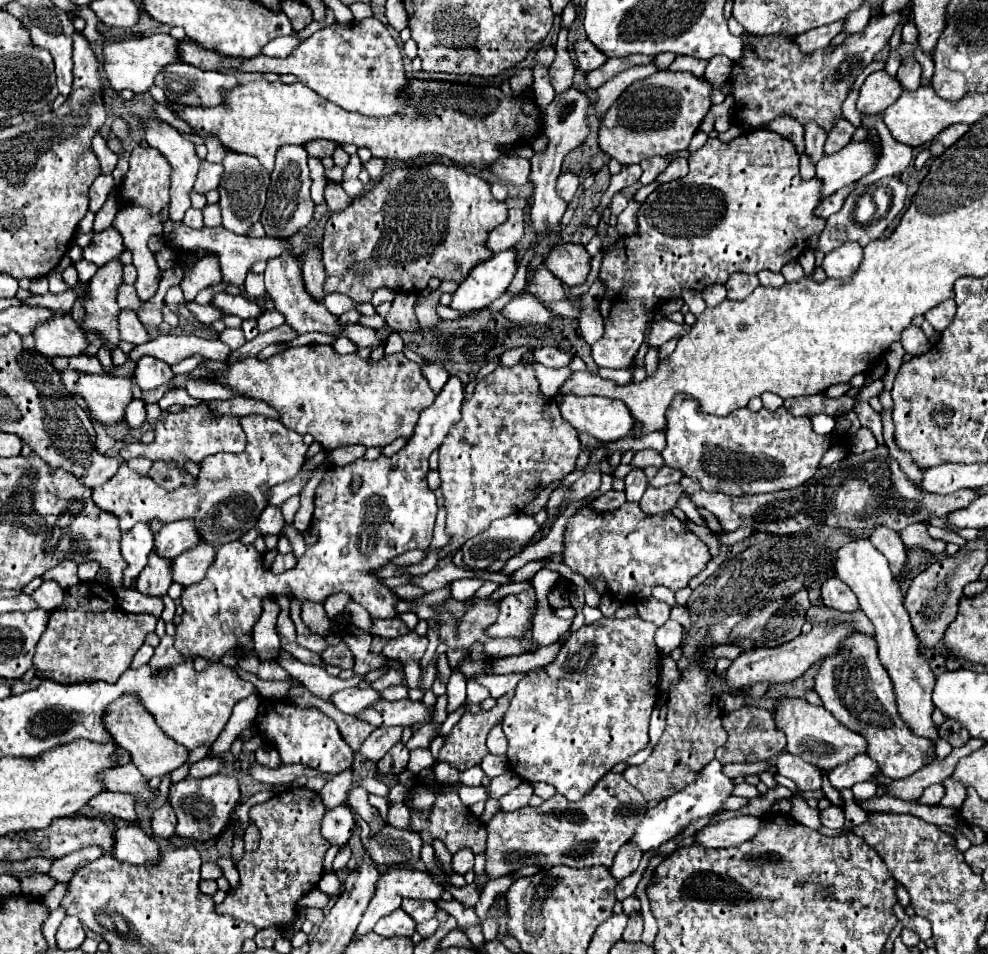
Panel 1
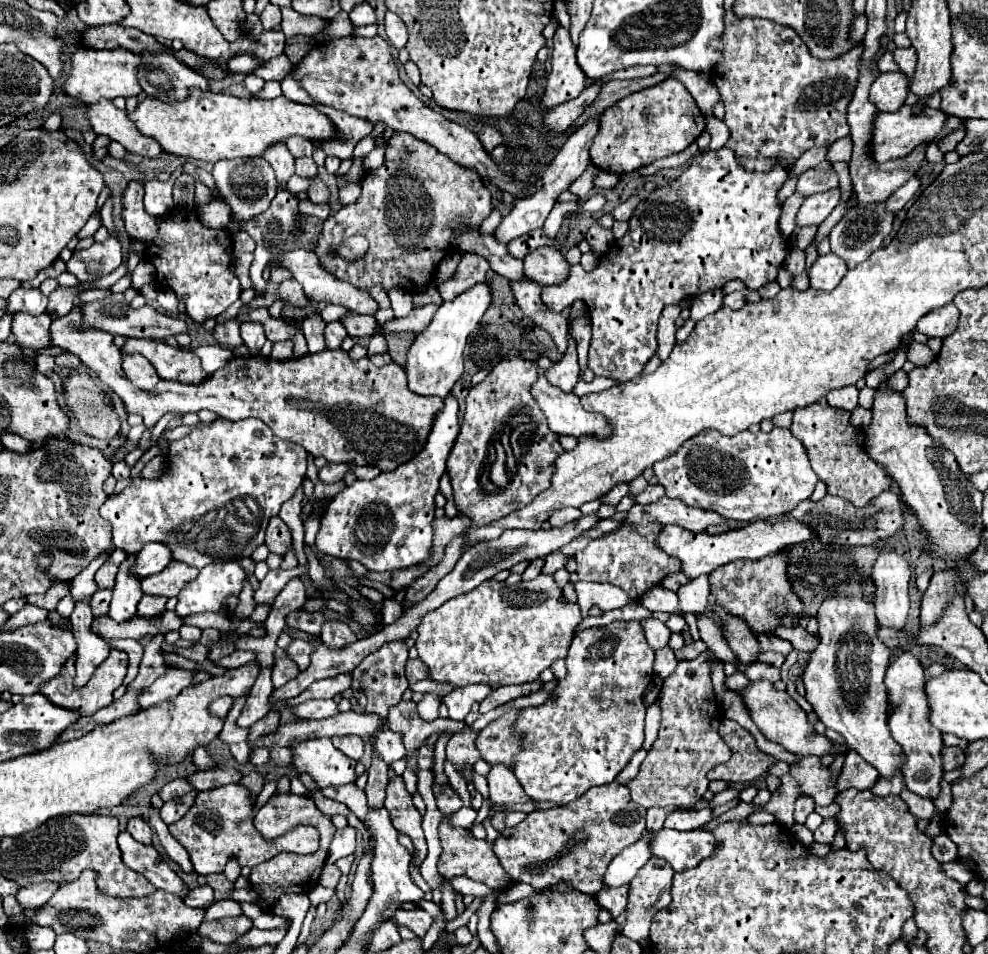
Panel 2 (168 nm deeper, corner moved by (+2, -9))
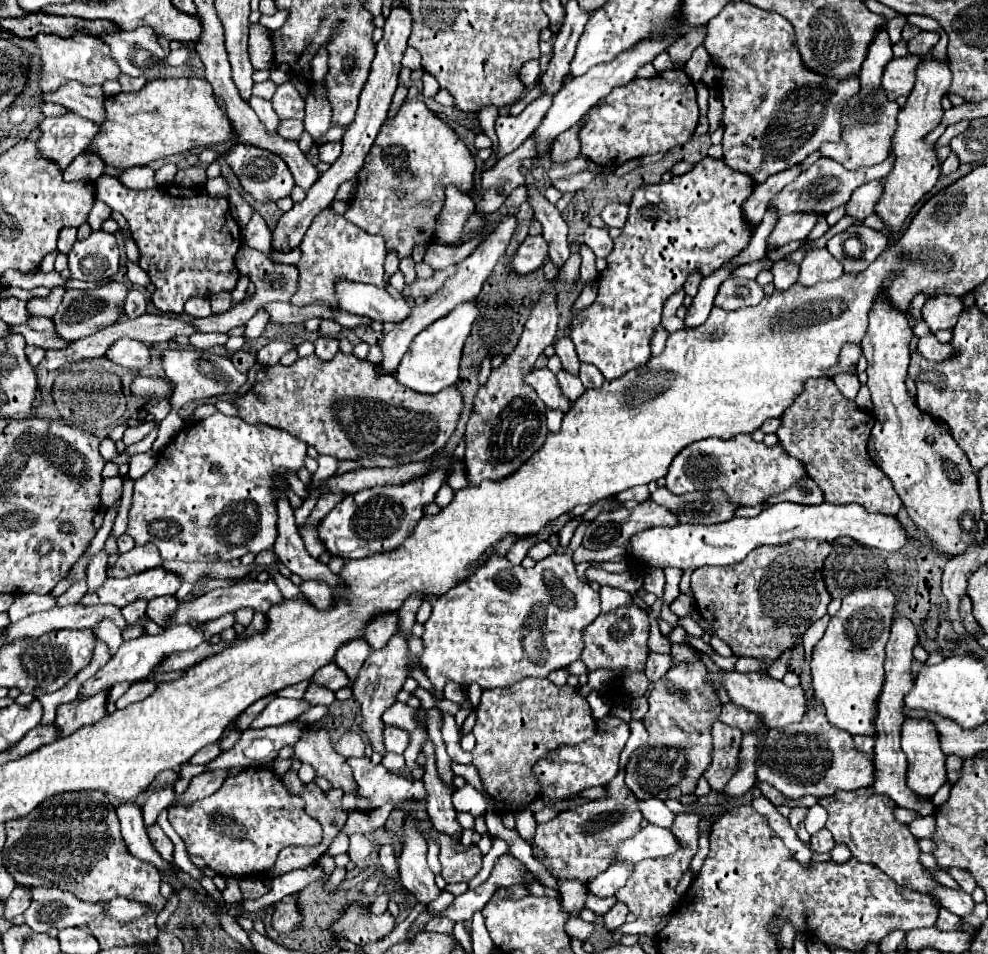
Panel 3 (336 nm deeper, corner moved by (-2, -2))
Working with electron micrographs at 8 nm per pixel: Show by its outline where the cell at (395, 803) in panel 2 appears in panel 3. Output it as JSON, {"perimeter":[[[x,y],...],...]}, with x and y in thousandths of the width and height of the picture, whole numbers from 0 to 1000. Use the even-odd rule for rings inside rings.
{"perimeter":[[[411,860],[409,870],[409,891],[403,899],[405,906],[405,925],[407,929],[421,939],[429,950],[439,945],[445,939],[445,931],[439,927],[439,916],[431,908],[431,881],[421,868],[421,860]]]}

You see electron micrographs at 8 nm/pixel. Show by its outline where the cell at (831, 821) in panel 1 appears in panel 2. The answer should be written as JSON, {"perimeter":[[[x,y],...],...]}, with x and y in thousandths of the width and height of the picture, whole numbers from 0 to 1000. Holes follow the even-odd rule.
{"perimeter":[[[834,858],[834,863],[824,871],[824,882],[828,884],[842,884],[844,875],[846,875],[846,861],[844,858]]]}

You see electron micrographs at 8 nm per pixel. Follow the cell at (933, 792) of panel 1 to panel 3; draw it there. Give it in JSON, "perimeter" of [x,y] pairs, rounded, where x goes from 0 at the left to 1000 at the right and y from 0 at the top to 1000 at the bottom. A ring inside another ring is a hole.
{"perimeter":[[[917,755],[913,761],[913,786],[919,795],[919,826],[931,834],[943,836],[957,820],[957,792],[951,786],[951,771],[947,761],[939,755]]]}

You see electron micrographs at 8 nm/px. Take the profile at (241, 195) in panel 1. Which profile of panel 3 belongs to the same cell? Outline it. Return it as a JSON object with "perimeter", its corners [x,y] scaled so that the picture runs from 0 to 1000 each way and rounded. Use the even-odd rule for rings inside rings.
{"perimeter":[[[239,151],[233,161],[231,161],[231,172],[235,174],[237,182],[241,184],[245,197],[261,212],[273,212],[273,210],[283,210],[289,208],[298,195],[298,187],[289,174],[289,170],[285,166],[281,166],[279,161],[267,157],[267,155],[259,155],[259,153],[249,153],[249,151]]]}

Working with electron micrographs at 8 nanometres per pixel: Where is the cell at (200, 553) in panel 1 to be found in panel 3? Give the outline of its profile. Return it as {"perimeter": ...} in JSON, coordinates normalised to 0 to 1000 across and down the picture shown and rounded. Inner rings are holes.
{"perimeter":[[[156,595],[123,608],[107,606],[107,610],[99,618],[85,623],[85,627],[79,633],[85,633],[85,635],[113,633],[123,637],[142,627],[154,629],[170,623],[176,625],[180,616],[182,616],[182,606],[178,602],[168,600],[164,595]]]}

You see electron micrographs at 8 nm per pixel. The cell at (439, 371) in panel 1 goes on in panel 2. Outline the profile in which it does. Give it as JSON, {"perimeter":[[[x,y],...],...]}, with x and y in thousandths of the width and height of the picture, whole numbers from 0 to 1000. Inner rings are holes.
{"perimeter":[[[488,295],[480,301],[476,301],[472,307],[466,307],[460,316],[447,318],[437,334],[437,339],[421,351],[413,376],[411,376],[411,391],[413,391],[413,406],[415,410],[423,414],[441,414],[451,416],[457,408],[457,404],[466,397],[470,389],[470,364],[474,351],[480,347],[480,343],[486,339],[488,330],[498,318],[498,303],[494,295]]]}

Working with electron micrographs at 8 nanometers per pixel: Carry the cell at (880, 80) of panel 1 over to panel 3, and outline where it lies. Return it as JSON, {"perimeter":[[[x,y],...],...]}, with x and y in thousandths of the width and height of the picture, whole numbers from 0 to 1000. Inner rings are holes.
{"perimeter":[[[915,59],[905,61],[901,67],[897,67],[893,78],[893,92],[897,94],[897,101],[901,105],[907,105],[909,101],[919,101],[927,86],[927,71],[933,61],[929,59]]]}

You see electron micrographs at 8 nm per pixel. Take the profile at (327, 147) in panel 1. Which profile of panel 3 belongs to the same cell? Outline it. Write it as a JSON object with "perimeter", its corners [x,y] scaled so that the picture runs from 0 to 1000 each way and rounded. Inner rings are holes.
{"perimeter":[[[283,126],[281,130],[281,140],[291,147],[302,147],[308,136],[308,130],[304,126]]]}

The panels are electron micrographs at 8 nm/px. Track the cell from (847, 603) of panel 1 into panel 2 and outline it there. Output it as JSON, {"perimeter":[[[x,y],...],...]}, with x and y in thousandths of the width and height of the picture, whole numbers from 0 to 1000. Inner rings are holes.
{"perimeter":[[[838,626],[828,638],[828,653],[830,676],[814,703],[818,737],[830,756],[850,768],[858,783],[885,802],[893,814],[913,810],[917,794],[899,764],[899,731],[893,716],[903,682],[887,668],[885,636],[872,626]],[[858,664],[870,664],[874,670],[858,670]]]}

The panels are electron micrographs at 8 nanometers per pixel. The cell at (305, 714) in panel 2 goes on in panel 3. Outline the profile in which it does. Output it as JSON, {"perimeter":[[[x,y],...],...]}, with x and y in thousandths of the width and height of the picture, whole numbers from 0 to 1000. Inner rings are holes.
{"perimeter":[[[277,732],[255,757],[253,763],[271,763],[271,761],[285,761],[289,757],[296,757],[302,753],[308,744],[312,744],[314,738],[308,734],[296,734],[296,732]]]}

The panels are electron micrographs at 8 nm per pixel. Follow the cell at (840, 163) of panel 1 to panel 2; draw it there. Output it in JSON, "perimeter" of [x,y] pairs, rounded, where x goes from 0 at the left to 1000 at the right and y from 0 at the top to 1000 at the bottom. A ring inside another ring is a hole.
{"perimeter":[[[850,196],[848,198],[840,198],[838,202],[824,202],[820,206],[816,206],[816,211],[812,213],[806,234],[808,236],[830,236],[840,221],[850,213]]]}

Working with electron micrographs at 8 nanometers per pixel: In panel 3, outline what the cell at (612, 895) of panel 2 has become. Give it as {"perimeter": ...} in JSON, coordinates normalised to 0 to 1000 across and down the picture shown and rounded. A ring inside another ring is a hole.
{"perimeter":[[[623,945],[623,950],[621,950],[615,958],[611,958],[611,975],[613,975],[613,977],[621,977],[621,975],[626,975],[626,973],[632,969],[634,958],[636,958],[634,948]]]}

